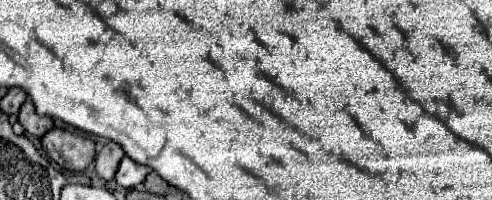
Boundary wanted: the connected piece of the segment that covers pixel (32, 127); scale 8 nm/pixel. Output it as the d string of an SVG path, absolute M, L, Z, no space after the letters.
M27 99L25 105L21 107L21 111L19 111L19 123L33 137L43 137L47 131L53 129L53 119L47 117L47 115L37 115L31 99Z

